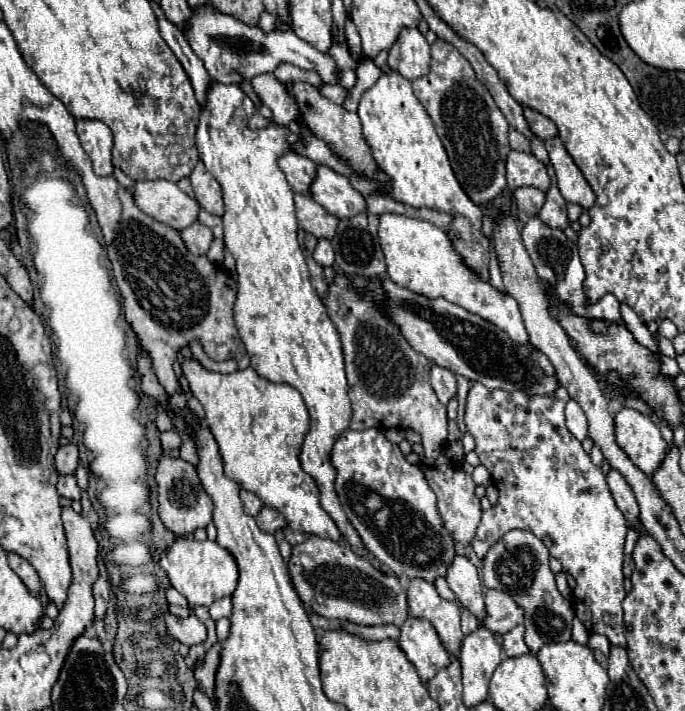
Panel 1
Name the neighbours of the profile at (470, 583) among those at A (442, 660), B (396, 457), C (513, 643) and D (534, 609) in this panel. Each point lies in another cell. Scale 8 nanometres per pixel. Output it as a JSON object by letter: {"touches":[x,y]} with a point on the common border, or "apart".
{"A":"apart","B":{"touches":[450,564]},"C":"apart","D":{"touches":[481,580]}}

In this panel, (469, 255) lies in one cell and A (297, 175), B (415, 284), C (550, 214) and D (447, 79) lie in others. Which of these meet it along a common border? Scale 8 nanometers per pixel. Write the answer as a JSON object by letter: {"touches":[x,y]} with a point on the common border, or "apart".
{"A":{"touches":[306,156]},"B":{"touches":[463,258]},"C":"apart","D":{"touches":[444,147]}}

